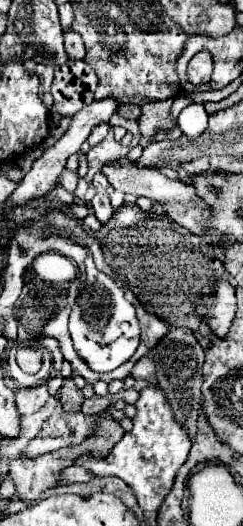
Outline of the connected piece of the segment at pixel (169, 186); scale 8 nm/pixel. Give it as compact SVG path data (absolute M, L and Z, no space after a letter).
M120 158L108 162L100 168L100 172L108 178L108 182L124 192L134 196L146 196L154 202L160 200L178 200L178 202L192 202L196 200L196 190L192 184L184 184L180 180L170 180L160 174L156 168L138 168L128 158Z

